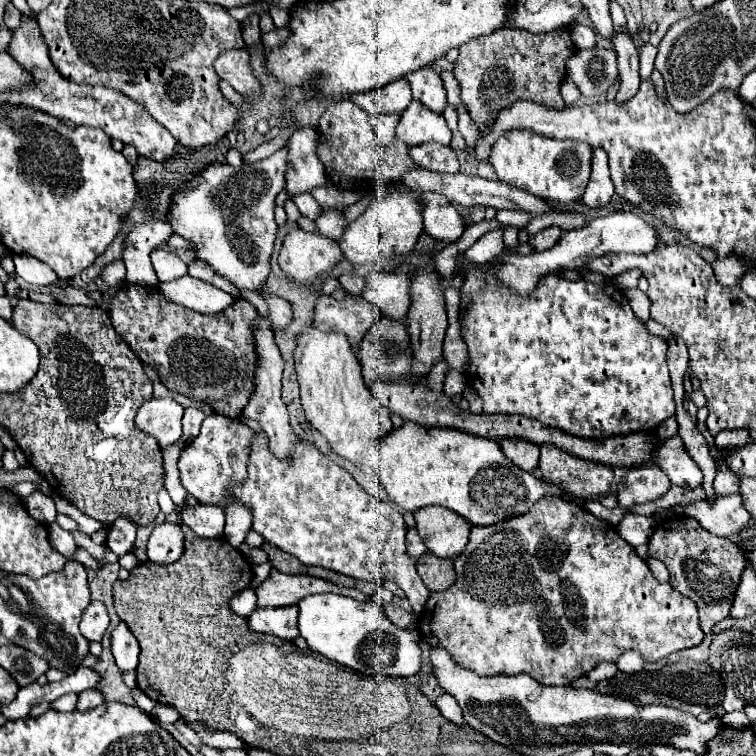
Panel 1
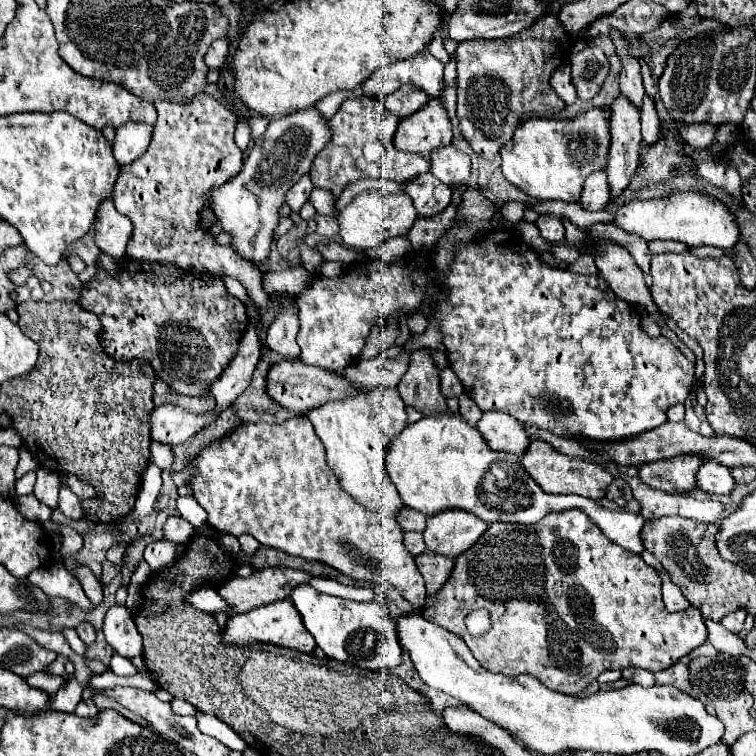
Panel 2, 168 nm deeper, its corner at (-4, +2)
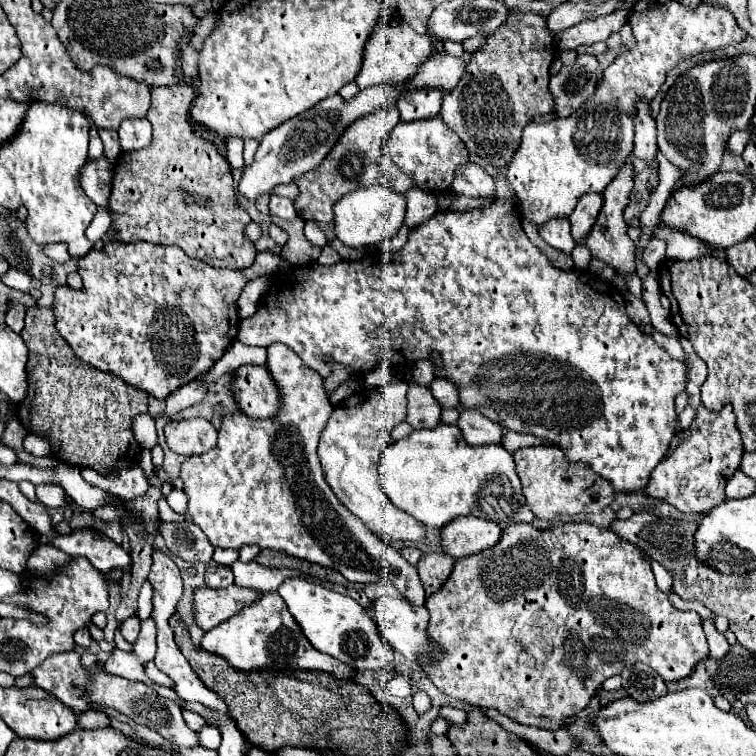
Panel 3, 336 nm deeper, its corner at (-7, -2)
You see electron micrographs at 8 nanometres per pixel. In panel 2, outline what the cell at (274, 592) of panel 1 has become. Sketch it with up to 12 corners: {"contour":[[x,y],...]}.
{"contour":[[264,568],[232,576],[216,592],[228,616],[288,598],[308,574]]}

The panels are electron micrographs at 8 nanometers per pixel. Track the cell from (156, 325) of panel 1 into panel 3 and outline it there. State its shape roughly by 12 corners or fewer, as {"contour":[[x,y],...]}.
{"contour":[[105,244],[57,288],[83,362],[163,400],[213,368],[237,300],[291,262],[227,270]]}

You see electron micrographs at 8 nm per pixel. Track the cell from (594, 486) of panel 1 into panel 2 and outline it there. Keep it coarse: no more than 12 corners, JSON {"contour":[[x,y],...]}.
{"contour":[[530,442],[522,464],[548,494],[600,500],[602,466]]}

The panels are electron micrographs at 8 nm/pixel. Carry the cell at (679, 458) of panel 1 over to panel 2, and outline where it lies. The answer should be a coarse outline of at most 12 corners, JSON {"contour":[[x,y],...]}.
{"contour":[[718,462],[698,472],[698,488],[708,494],[730,494],[732,472]]}

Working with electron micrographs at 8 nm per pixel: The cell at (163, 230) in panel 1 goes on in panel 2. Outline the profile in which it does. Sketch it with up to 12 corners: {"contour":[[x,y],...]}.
{"contour":[[106,198],[96,212],[94,242],[120,258],[132,222]]}

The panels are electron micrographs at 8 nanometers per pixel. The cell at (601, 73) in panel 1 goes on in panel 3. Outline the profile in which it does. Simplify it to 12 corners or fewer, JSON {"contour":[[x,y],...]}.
{"contour":[[577,56],[551,76],[557,116],[595,94],[597,58]]}

